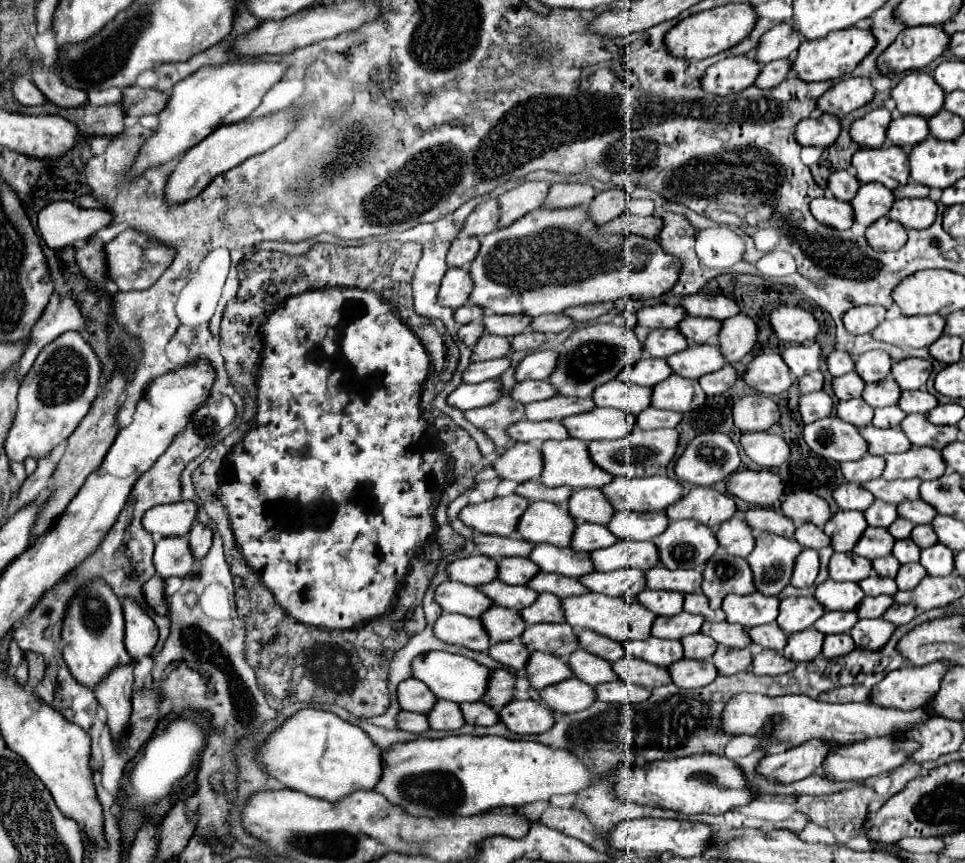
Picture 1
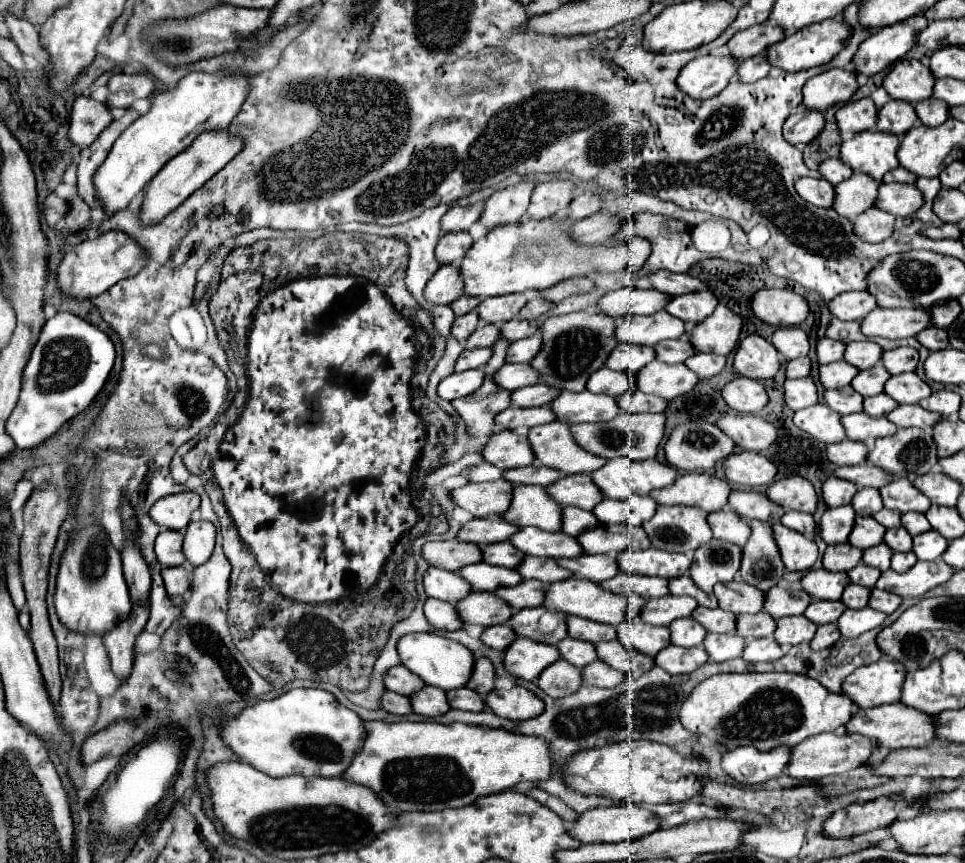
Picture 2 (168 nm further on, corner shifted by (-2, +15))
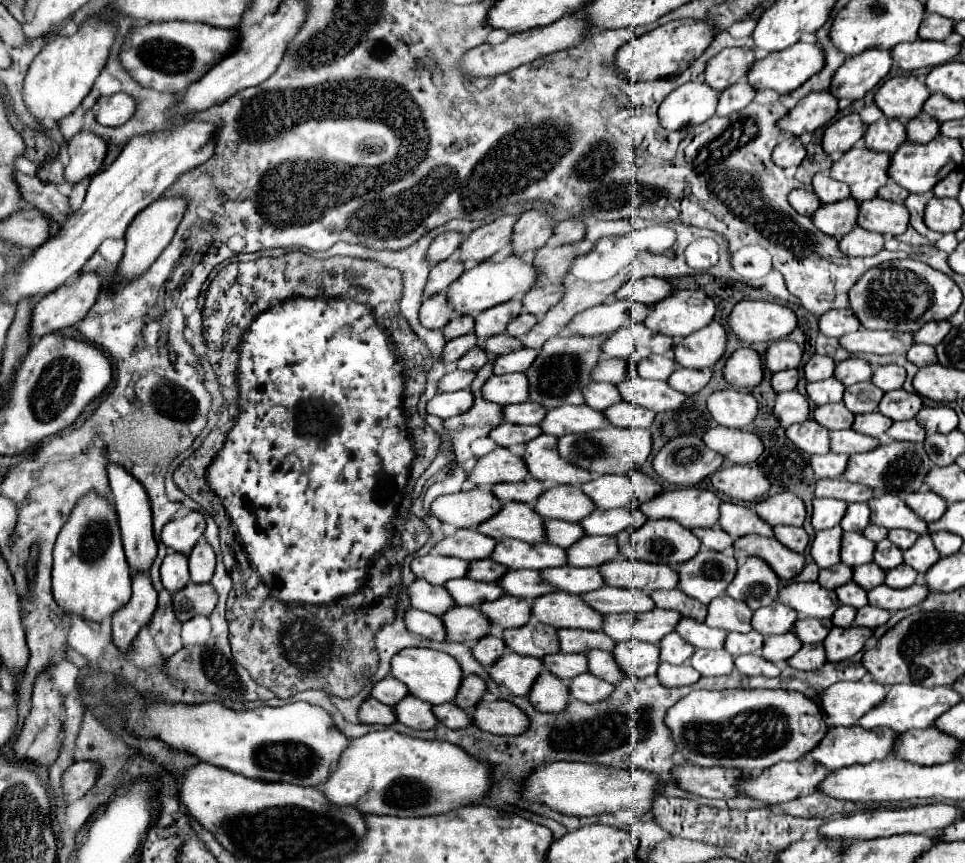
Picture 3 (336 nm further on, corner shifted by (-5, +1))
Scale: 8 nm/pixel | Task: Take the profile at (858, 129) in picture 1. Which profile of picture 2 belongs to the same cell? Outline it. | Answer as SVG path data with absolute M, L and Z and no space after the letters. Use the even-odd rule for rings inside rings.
M871 97L853 101L843 105L837 111L837 125L843 137L851 137L859 131L867 131L867 129L875 129L877 127L877 119L879 119L879 109L875 107Z

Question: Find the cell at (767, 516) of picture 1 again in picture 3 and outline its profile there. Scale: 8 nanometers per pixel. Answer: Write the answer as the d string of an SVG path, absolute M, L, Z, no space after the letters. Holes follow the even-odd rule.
M724 501L720 505L720 519L718 525L730 535L730 537L742 537L742 535L762 535L762 537L774 537L772 527L762 521L756 511L748 505L736 505L730 501Z

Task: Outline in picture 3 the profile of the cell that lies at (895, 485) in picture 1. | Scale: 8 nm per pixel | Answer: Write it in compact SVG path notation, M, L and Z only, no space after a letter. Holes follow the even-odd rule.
M820 479L816 483L816 491L814 491L816 497L834 497L834 499L840 499L840 501L846 501L846 499L860 499L860 501L868 501L872 499L872 489L866 487L866 485L860 485L860 483L850 483L846 479Z

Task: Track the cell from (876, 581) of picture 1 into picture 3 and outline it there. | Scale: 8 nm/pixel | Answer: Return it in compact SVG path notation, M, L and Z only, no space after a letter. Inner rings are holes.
M854 581L838 587L836 595L838 595L838 601L842 601L842 605L850 605L854 609L860 609L860 607L864 607L868 603L866 591L862 587L858 587Z

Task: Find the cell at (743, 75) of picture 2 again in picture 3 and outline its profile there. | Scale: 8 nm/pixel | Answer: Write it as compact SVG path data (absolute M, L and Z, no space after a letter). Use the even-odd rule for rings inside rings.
M738 81L734 87L728 87L726 91L722 91L718 95L716 115L726 117L726 115L732 115L732 113L744 109L754 99L754 95L756 95L756 91L746 81Z

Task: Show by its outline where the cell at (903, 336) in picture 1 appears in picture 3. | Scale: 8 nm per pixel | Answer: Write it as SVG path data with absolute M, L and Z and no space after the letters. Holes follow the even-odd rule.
M858 329L854 333L842 335L840 347L844 347L848 353L876 353L876 355L888 355L888 353L904 353L914 343L910 333L898 333L898 331L870 331L870 329Z

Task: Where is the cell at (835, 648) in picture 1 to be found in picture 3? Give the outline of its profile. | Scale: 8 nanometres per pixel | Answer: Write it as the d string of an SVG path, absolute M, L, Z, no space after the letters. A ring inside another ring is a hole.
M822 643L802 645L800 651L794 657L790 657L786 663L794 669L800 669L800 671L814 671L826 663L824 647L822 647Z

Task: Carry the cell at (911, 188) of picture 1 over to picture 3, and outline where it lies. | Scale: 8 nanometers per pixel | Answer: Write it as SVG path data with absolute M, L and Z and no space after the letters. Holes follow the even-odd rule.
M888 181L880 191L878 191L878 197L880 199L888 199L888 201L896 201L896 203L902 203L906 197L908 197L908 191L900 185L896 185L894 181Z

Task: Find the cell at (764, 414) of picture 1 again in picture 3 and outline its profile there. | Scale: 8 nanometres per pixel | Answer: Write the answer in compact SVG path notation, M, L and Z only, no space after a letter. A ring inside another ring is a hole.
M714 391L706 399L706 407L710 415L722 425L730 429L742 429L750 425L758 413L756 399L746 391Z

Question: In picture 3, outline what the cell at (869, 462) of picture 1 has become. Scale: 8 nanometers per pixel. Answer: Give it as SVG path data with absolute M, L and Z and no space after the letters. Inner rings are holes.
M826 453L826 455L812 455L810 465L814 469L814 475L818 479L822 477L842 477L846 465L848 465L848 455L836 455L836 453Z

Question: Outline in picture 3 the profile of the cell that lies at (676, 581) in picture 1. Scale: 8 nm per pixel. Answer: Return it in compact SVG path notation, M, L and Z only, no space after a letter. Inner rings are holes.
M624 557L600 565L598 571L610 587L628 587L652 593L656 589L674 589L678 585L678 575L672 567Z

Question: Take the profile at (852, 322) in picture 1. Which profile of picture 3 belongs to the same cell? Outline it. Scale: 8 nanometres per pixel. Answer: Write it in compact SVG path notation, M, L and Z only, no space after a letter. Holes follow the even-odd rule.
M834 309L820 315L818 327L820 327L820 333L826 337L840 337L840 335L858 331L860 323L852 313L852 309Z

